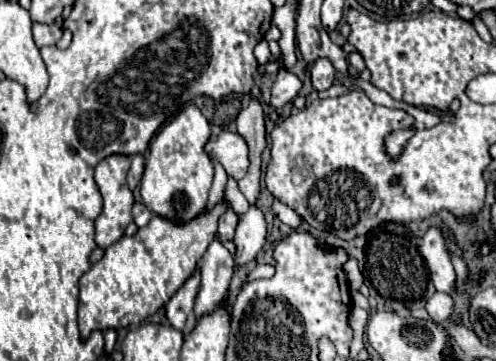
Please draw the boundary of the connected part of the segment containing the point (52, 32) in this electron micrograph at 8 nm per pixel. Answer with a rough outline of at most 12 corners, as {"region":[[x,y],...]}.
{"region":[[32,25],[36,47],[56,45],[60,25]]}

